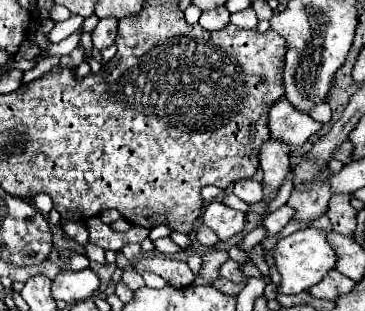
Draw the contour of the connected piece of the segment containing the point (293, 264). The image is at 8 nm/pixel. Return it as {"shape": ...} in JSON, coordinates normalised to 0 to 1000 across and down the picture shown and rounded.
{"shape":[[[838,730],[838,736],[822,736],[822,743],[789,756],[789,762],[762,768],[762,781],[745,794],[745,833],[767,878],[767,910],[756,923],[756,942],[811,949],[822,936],[849,929],[855,916],[877,910],[877,897],[904,865],[915,865],[921,814],[915,814],[910,788],[893,775],[893,743]]]}

